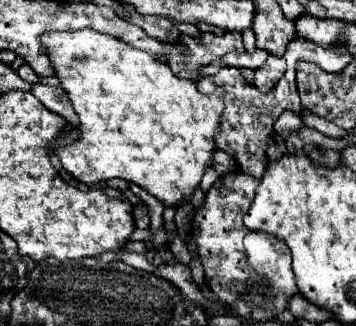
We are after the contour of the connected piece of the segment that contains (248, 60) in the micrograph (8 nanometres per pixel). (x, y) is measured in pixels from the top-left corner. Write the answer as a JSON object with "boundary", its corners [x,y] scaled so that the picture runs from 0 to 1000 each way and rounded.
{"boundary":[[[719,153],[713,166],[691,166],[680,160],[680,202],[702,202],[702,215],[719,215],[725,202],[736,202],[736,190],[747,190],[747,166],[742,153]]]}

